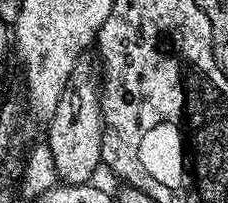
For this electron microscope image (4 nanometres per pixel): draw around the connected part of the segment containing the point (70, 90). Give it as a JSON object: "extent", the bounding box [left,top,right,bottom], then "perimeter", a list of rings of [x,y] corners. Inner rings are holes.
{"extent":[45,59,103,185],"perimeter":[[[80,59],[73,69],[69,85],[65,85],[61,101],[57,101],[57,113],[53,113],[46,124],[45,142],[49,153],[53,155],[55,174],[67,185],[91,183],[95,170],[100,170],[103,161],[103,110],[99,104],[101,79],[96,64],[91,64],[89,59]]]}

